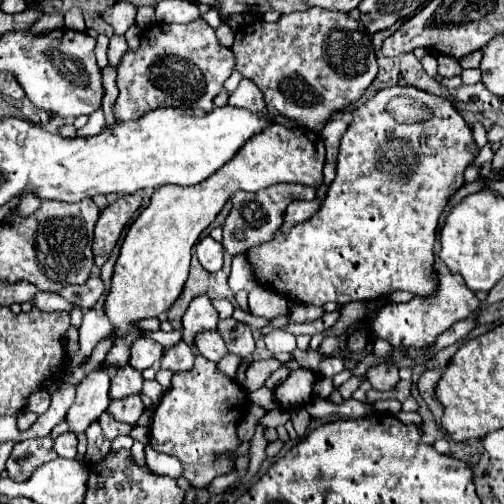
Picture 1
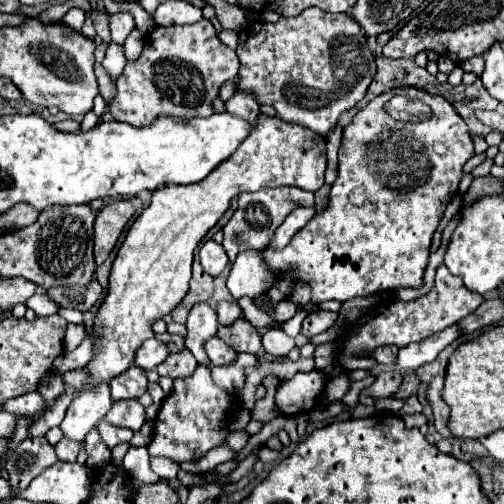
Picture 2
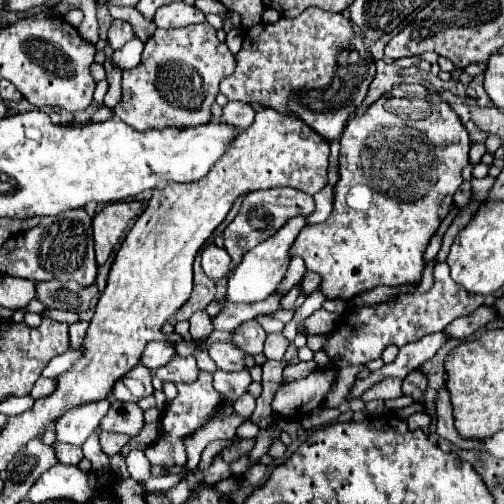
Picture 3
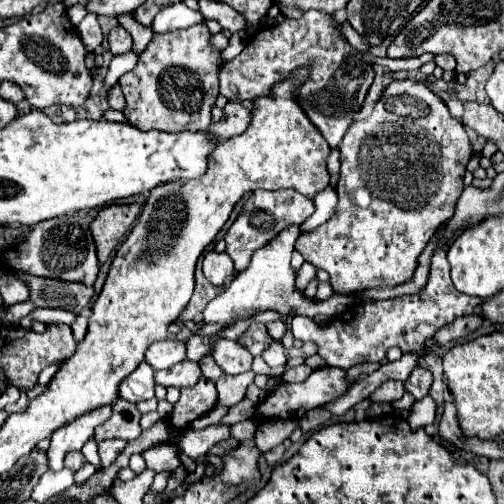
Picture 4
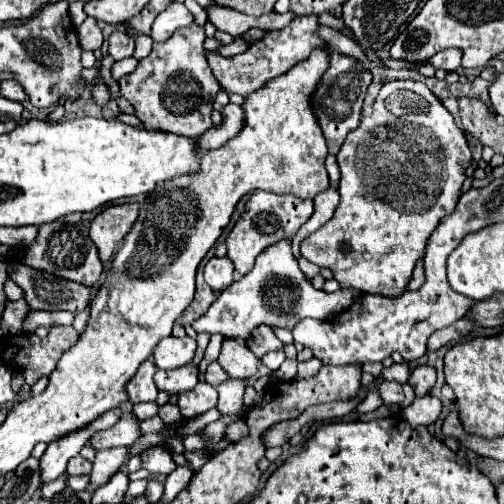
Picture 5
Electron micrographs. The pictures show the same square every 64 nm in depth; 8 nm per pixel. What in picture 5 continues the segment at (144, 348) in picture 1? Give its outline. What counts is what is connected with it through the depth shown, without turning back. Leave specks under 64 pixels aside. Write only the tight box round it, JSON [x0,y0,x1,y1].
[152,336,196,370]

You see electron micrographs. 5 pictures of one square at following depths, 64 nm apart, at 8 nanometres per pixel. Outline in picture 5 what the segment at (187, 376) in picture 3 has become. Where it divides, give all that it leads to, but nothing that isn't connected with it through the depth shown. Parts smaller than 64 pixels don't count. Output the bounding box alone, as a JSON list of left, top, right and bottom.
[154,364,198,394]

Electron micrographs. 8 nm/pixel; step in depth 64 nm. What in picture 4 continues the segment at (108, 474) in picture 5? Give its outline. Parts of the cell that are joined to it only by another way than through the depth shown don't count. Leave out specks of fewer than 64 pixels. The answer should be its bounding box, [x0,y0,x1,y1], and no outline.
[98,440,126,468]

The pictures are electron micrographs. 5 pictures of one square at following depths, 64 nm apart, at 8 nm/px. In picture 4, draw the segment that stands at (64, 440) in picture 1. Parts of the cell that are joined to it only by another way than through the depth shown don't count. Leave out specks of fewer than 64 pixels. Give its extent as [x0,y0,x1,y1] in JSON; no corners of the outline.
[64,452,84,472]

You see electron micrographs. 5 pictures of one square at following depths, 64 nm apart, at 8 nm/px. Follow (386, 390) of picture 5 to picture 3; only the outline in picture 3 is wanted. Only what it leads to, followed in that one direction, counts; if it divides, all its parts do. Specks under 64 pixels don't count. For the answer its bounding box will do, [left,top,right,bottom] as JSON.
[362,378,402,402]

